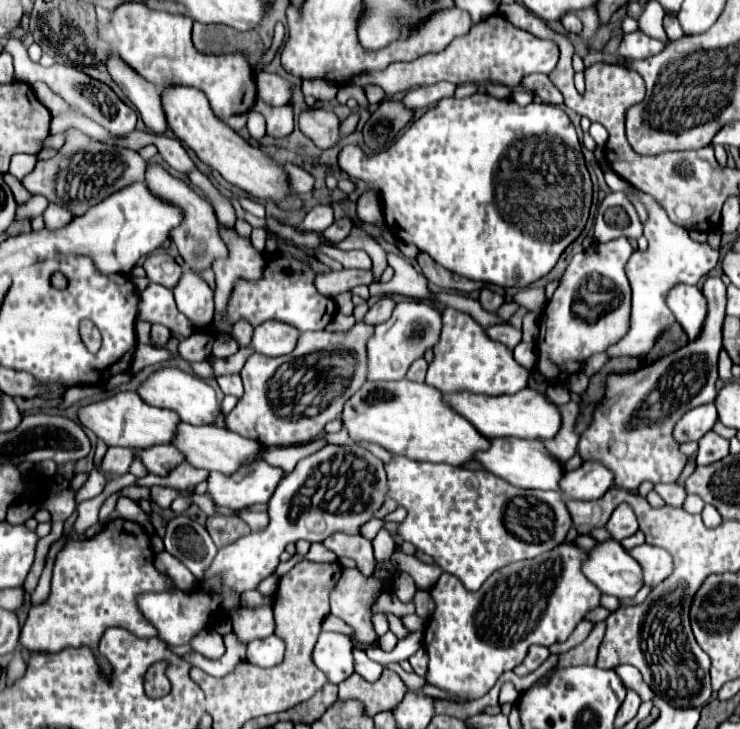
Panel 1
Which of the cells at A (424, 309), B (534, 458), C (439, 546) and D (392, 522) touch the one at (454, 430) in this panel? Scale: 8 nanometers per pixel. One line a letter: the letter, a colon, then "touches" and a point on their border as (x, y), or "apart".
A: touches (386, 380)
B: touches (481, 450)
C: touches (427, 461)
D: apart

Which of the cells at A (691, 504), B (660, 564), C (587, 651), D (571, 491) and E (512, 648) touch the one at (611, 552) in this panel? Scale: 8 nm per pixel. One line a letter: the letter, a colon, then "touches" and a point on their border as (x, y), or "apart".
A: apart
B: touches (638, 563)
C: apart
D: apart
E: touches (586, 575)

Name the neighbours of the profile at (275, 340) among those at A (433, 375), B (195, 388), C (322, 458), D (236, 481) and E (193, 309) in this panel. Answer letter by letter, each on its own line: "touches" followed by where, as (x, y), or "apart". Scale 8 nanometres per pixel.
A: apart
B: apart
C: apart
D: apart
E: apart

